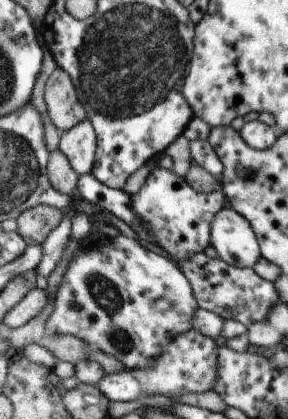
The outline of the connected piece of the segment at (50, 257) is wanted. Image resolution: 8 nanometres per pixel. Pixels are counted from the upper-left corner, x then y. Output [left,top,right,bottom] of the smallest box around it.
[34,209,81,277]

